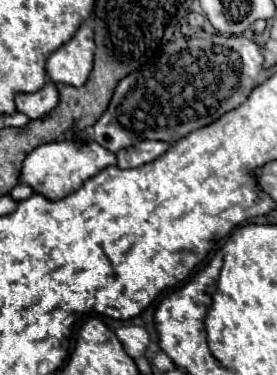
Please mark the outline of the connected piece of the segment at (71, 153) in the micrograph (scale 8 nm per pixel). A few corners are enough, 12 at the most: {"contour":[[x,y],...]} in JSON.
{"contour":[[95,141],[31,151],[19,181],[57,201],[117,165]]}

